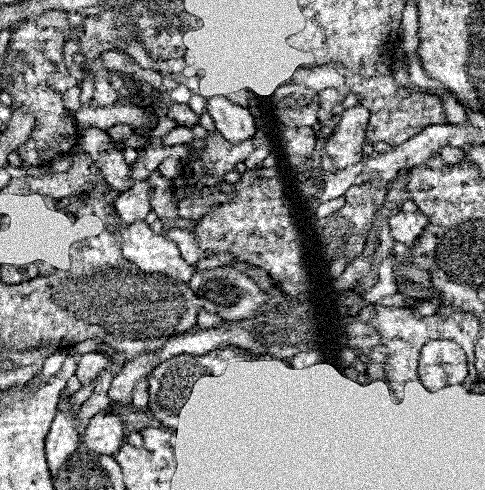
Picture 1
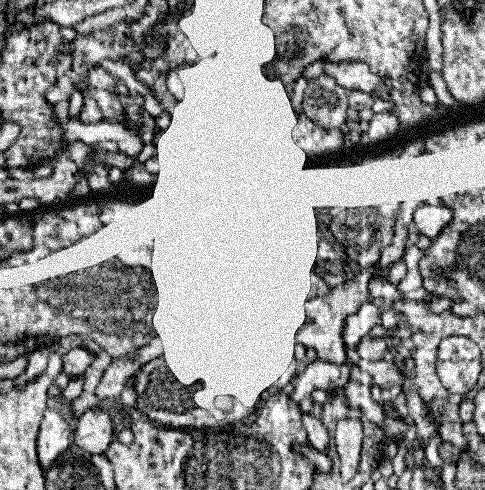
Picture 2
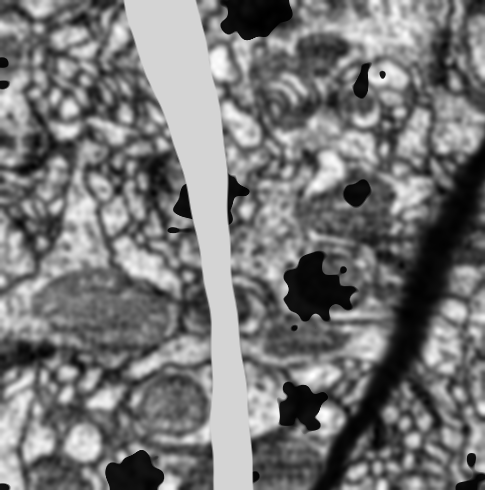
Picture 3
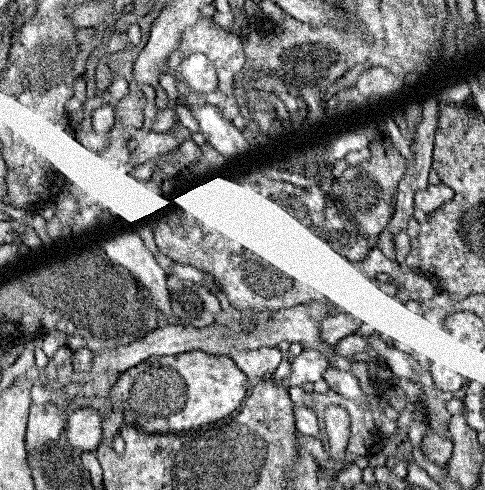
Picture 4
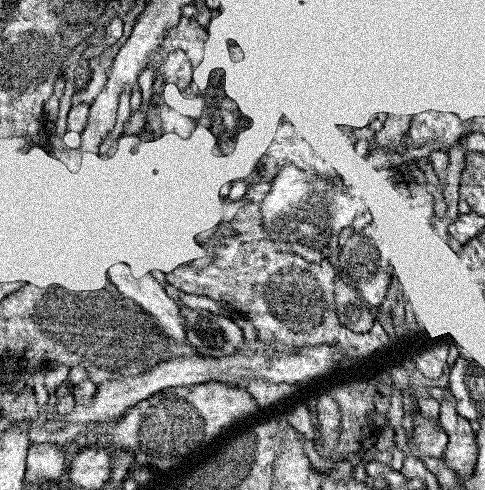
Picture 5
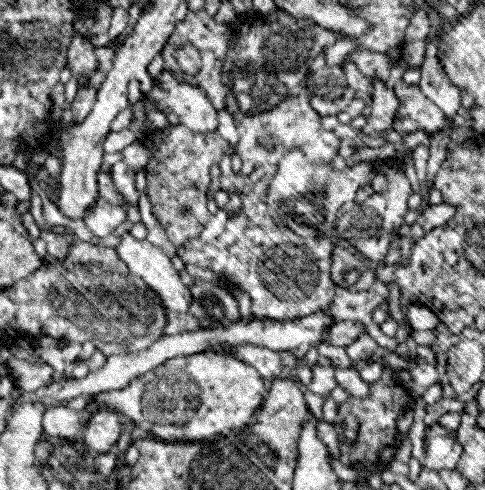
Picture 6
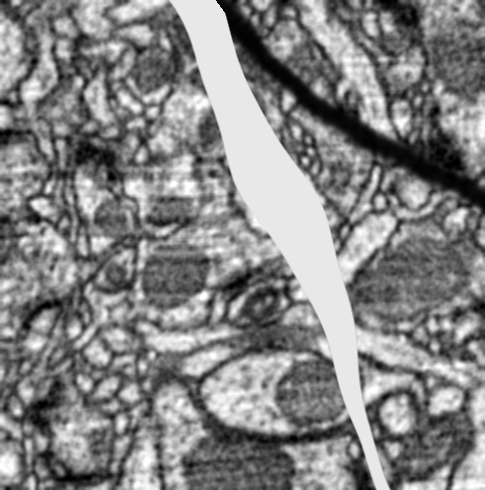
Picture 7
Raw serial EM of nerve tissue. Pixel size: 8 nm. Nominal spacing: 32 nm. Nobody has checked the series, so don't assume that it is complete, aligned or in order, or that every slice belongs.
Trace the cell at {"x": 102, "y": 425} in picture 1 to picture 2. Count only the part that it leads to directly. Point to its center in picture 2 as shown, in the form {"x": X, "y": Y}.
{"x": 95, "y": 433}

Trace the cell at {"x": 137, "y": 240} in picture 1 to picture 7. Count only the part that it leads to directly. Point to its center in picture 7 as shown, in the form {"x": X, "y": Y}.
{"x": 372, "y": 233}

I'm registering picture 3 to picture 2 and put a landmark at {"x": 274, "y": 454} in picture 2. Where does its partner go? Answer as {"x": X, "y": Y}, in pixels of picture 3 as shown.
{"x": 312, "y": 455}

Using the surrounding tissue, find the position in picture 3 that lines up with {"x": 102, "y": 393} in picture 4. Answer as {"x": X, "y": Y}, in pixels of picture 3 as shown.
{"x": 108, "y": 407}

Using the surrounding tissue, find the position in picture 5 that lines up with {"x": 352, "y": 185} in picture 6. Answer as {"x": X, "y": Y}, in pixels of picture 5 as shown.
{"x": 351, "y": 207}

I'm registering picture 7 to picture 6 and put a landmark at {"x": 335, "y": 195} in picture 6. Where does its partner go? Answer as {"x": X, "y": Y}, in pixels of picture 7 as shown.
{"x": 141, "y": 191}

